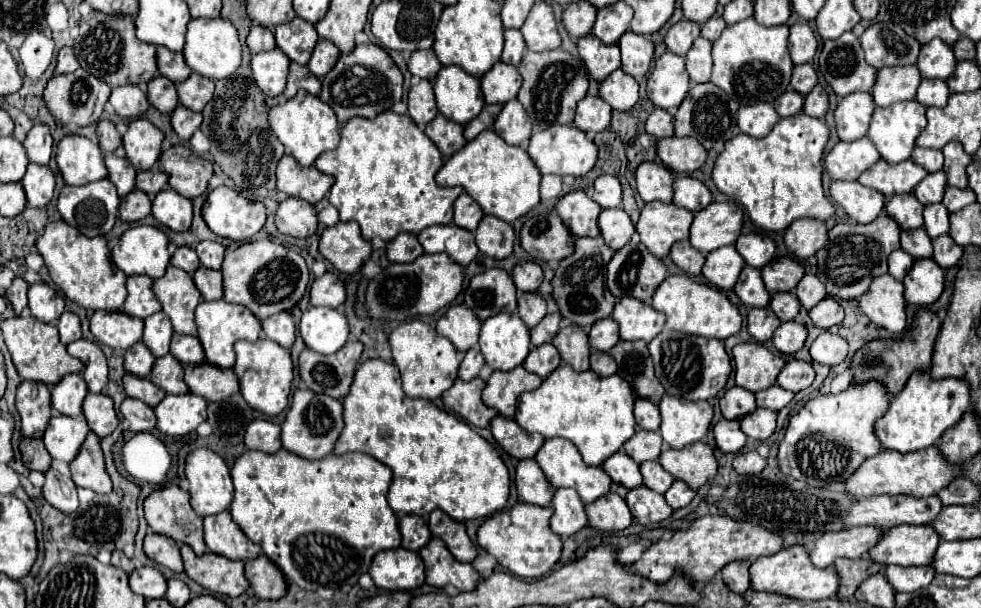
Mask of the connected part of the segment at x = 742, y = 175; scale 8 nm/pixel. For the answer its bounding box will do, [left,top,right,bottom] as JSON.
[713,113,835,231]

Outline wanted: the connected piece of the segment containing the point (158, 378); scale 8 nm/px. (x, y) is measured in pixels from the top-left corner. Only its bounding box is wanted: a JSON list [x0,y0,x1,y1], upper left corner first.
[149,355,189,395]

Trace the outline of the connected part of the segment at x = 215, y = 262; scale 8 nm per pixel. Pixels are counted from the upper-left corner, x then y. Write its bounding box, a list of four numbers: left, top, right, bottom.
[195,241,225,269]

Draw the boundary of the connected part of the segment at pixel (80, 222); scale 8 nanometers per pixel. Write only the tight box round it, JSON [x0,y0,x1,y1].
[57,179,119,237]

